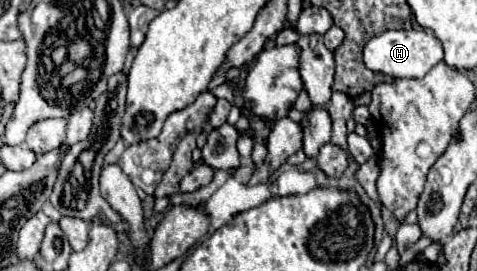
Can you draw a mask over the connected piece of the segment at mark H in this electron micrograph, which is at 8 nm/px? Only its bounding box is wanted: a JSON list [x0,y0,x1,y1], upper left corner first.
[364,28,444,78]

